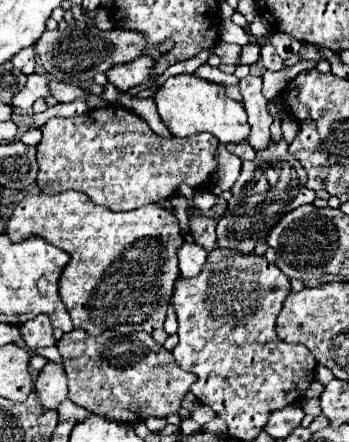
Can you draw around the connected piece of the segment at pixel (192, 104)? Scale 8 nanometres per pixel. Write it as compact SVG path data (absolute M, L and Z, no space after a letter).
M196 75L170 77L154 97L158 113L174 137L190 137L202 131L212 133L220 143L244 143L250 135L244 105L226 97L214 83Z

